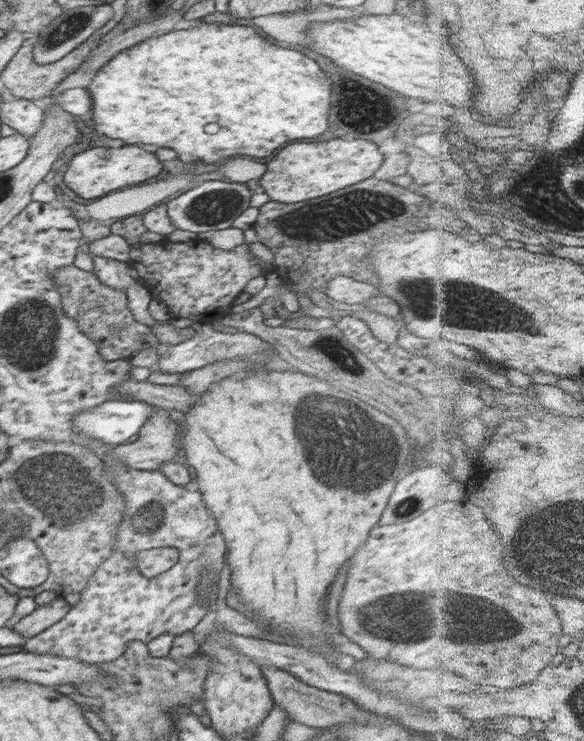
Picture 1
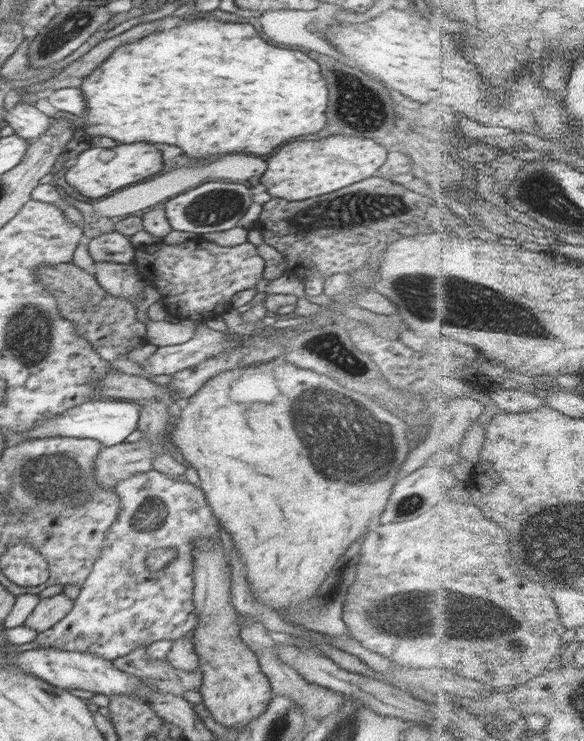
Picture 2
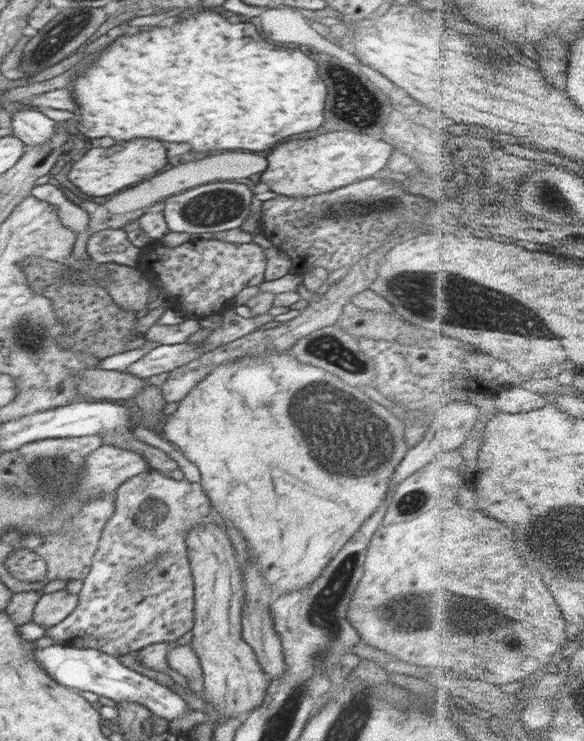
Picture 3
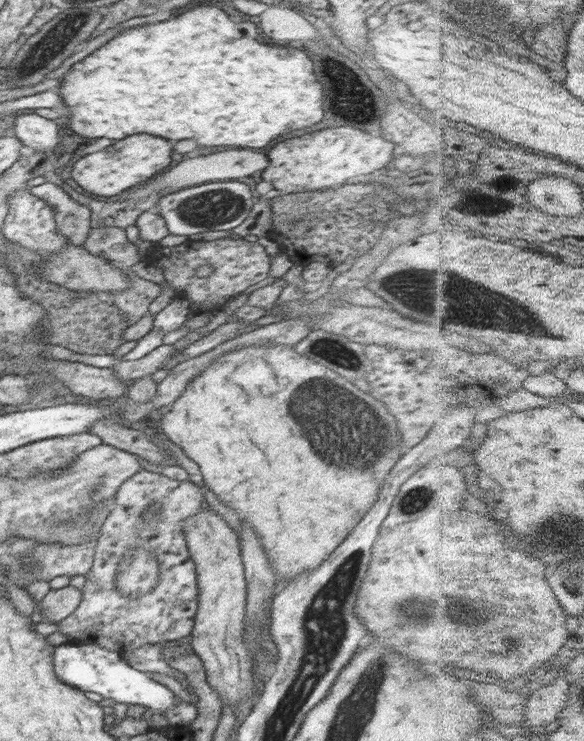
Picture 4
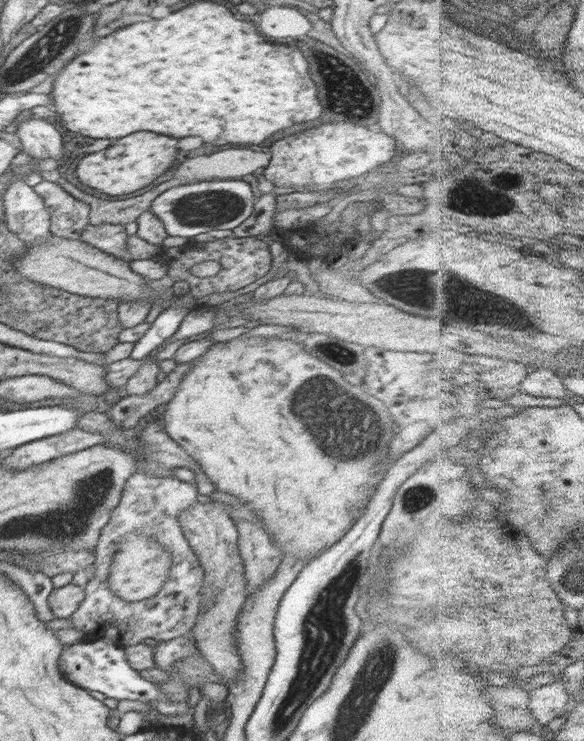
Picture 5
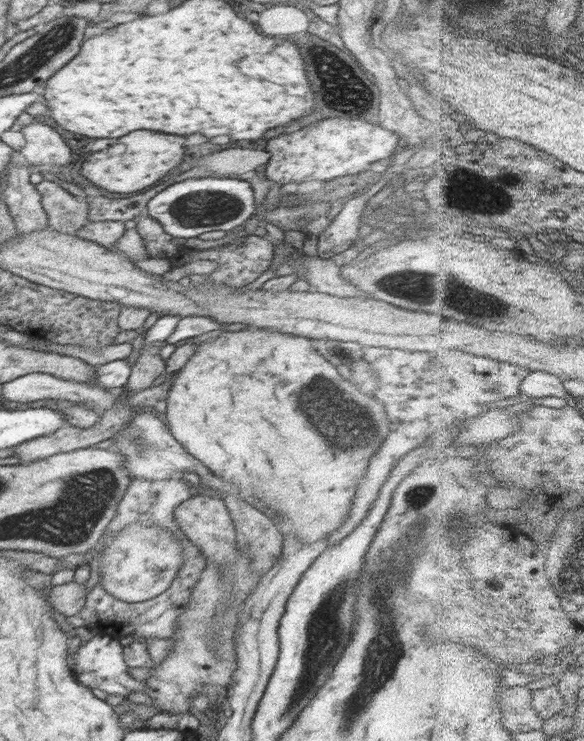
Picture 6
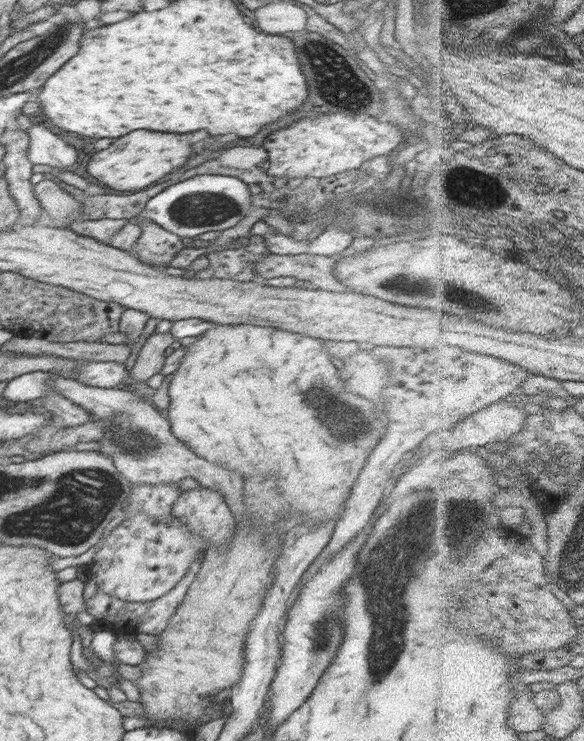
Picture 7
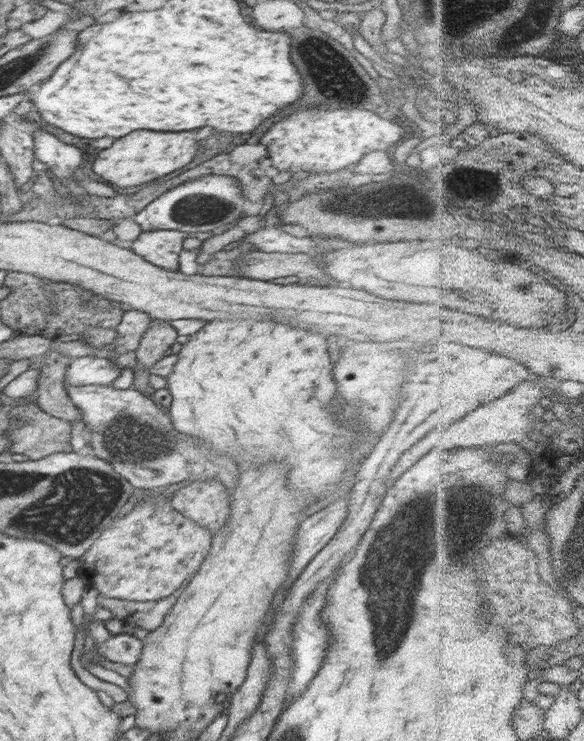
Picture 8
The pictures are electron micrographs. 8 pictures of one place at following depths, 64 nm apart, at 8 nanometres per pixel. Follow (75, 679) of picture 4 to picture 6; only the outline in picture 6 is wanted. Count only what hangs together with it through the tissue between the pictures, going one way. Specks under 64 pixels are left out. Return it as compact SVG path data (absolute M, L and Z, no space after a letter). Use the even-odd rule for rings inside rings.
M99 631L94 634L91 640L81 645L79 650L72 656L72 662L69 666L75 675L75 678L84 686L90 688L100 688L108 694L116 696L125 696L131 692L146 693L147 684L144 681L134 679L128 673L128 665L123 657L123 640L112 637L108 634L101 634Z

